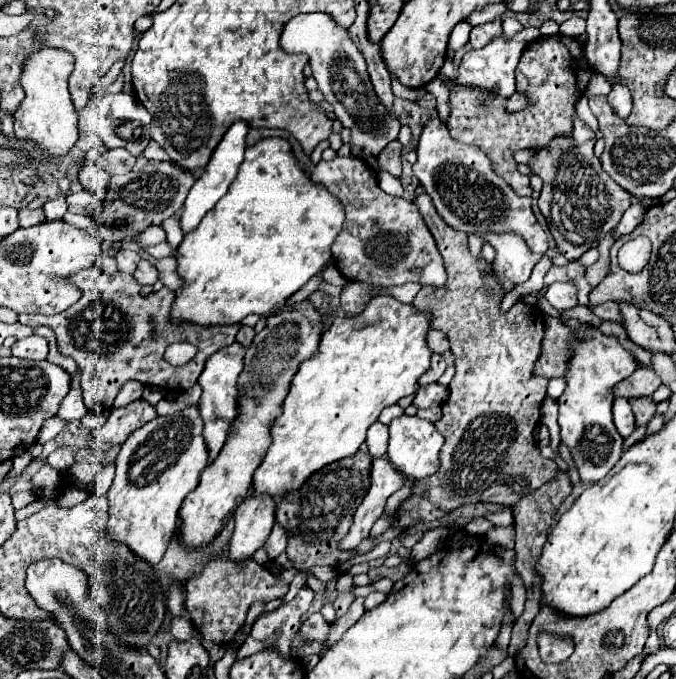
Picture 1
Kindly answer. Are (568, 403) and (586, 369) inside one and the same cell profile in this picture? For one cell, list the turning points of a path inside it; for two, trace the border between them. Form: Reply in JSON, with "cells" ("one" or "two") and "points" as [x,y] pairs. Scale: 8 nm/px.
{"cells":"one","points":[[582,395]]}

